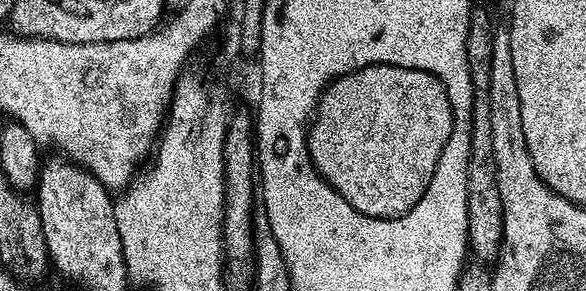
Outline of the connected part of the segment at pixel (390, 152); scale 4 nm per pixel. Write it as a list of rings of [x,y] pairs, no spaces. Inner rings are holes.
[[[368,65],[366,68],[356,69],[352,73],[346,73],[335,81],[329,82],[320,94],[319,103],[308,129],[308,151],[311,154],[312,165],[320,177],[326,179],[356,211],[376,219],[397,218],[412,210],[414,204],[422,198],[426,188],[429,187],[434,168],[437,167],[437,162],[441,158],[442,148],[446,146],[450,132],[453,131],[454,114],[455,107],[451,95],[432,73],[422,72],[420,69],[398,68],[397,65]]]

